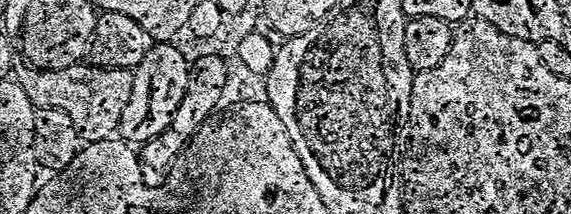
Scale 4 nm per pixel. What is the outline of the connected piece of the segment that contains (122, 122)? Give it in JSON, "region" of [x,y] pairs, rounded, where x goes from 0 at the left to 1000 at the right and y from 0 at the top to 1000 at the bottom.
{"region":[[[292,210],[268,215],[275,220],[264,224],[263,238],[259,224],[233,299],[229,435],[222,453],[215,509],[208,509],[205,551],[203,626],[214,654],[228,650],[240,678],[252,673],[298,589],[298,556],[306,537],[312,481],[320,458],[326,369],[313,369],[313,360],[327,360],[326,299],[317,299],[315,252],[308,234],[292,257]]]}

